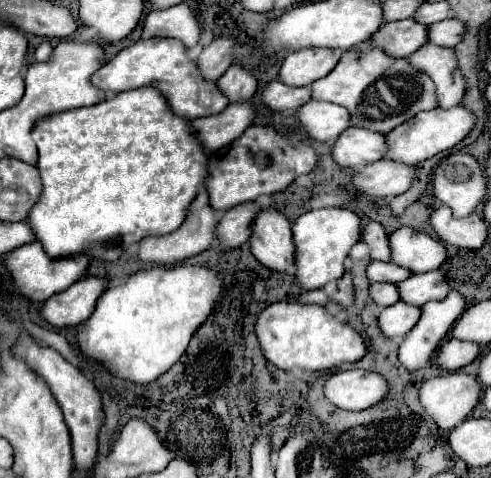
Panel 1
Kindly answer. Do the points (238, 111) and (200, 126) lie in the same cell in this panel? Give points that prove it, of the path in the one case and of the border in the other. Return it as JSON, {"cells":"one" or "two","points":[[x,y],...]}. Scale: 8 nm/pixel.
{"cells":"one","points":[[220,123]]}

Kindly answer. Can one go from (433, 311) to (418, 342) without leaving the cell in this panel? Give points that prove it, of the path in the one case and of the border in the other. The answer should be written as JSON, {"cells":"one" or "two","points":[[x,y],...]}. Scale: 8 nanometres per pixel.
{"cells":"one","points":[[417,341]]}

